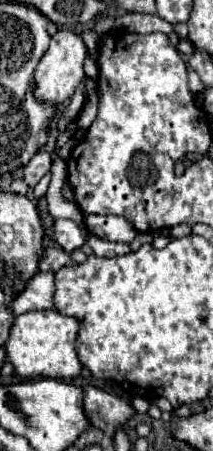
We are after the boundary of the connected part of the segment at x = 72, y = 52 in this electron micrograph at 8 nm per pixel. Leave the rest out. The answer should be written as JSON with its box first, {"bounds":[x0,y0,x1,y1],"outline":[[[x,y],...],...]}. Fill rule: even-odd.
{"bounds":[34,29,86,105],"outline":[[[58,29],[58,33],[52,37],[50,49],[40,59],[40,65],[38,65],[36,73],[34,73],[34,79],[36,79],[34,93],[36,93],[36,97],[46,99],[46,101],[50,101],[54,105],[60,105],[68,97],[72,97],[78,83],[84,79],[84,69],[82,69],[84,59],[86,59],[86,45],[84,45],[82,37],[76,31]]]}

